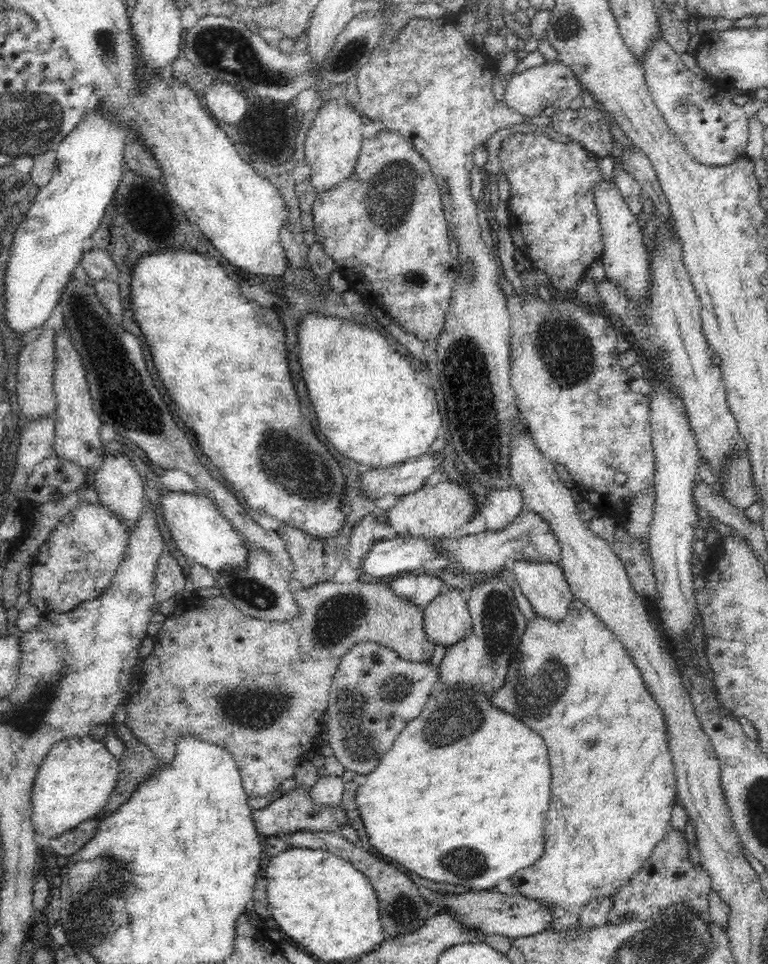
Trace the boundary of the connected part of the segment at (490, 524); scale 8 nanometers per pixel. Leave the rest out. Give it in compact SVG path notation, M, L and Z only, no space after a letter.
M519 486L491 489L479 513L485 518L486 530L502 530L521 512L523 494Z

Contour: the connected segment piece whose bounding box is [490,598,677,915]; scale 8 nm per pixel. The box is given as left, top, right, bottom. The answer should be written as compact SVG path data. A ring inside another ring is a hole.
M574 598L570 604L570 611L567 616L559 622L552 622L550 619L536 616L534 620L528 621L528 628L523 632L521 642L515 655L511 658L510 670L506 681L490 697L493 706L498 706L500 710L506 710L508 714L514 714L518 720L526 722L530 730L540 734L548 746L549 763L552 766L554 780L554 802L550 802L547 821L545 824L545 851L542 856L532 866L518 870L517 874L510 877L512 885L516 887L517 893L524 898L534 898L538 902L545 903L545 906L553 906L553 910L563 915L570 908L580 908L586 906L588 900L596 896L612 896L616 894L623 884L626 884L634 874L636 874L644 862L650 856L654 847L660 842L669 831L671 814L677 801L677 780L675 766L670 752L670 742L668 730L665 725L665 714L660 706L653 699L653 695L646 690L642 673L629 657L628 650L622 647L622 643L616 639L602 620L590 610L590 607L581 602L581 599Z

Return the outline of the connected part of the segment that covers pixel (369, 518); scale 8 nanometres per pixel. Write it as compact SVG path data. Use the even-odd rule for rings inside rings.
M370 513L364 515L352 529L352 536L348 541L348 544L350 544L350 552L348 552L347 557L348 564L353 570L361 569L362 559L367 555L371 546L376 544L376 540L374 540L374 528L376 528L376 526L378 526L378 521L376 521L376 517Z

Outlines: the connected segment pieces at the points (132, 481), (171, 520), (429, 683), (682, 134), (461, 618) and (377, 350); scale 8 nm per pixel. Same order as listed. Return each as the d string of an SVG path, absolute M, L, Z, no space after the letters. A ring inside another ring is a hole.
M106 456L96 476L90 476L99 503L121 518L130 531L142 514L144 490L140 484L140 473L130 464L126 456Z
M168 489L160 495L160 506L173 543L189 563L202 565L214 575L245 569L248 565L244 539L208 497Z
M372 642L359 643L342 655L330 688L324 729L334 756L346 771L351 770L362 778L379 765L406 724L422 712L439 674L438 666L432 666L430 662L412 662L390 648Z
M661 33L652 38L648 44L643 63L645 81L648 85L651 97L655 105L661 111L666 125L672 133L685 145L686 151L690 152L696 162L706 166L729 166L732 162L746 157L746 146L749 140L748 115L742 106L731 101L731 96L725 89L707 79L700 79L682 63L680 53L674 51L667 41L661 37Z
M449 588L446 594L438 595L428 607L424 607L426 639L437 646L450 647L467 638L473 626L466 596L460 589Z
M306 313L295 326L298 326L297 338L300 348L298 362L300 366L304 366L302 376L316 410L318 430L326 436L326 442L330 442L336 452L366 466L366 469L390 468L431 453L430 446L440 436L442 426L434 388L416 382L414 368L410 368L408 360L402 354L390 348L383 329L376 332L376 325L373 323L370 329L364 330L362 321L360 330L357 326L350 325L348 319L320 313ZM358 332L366 332L362 336L368 346L364 348L364 352L362 348L358 348Z

